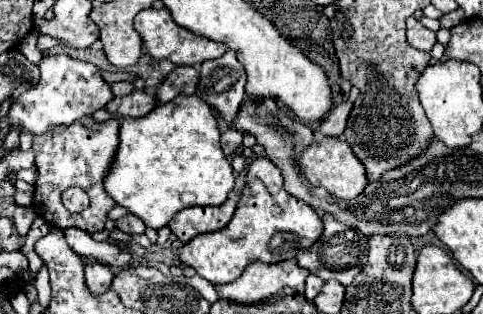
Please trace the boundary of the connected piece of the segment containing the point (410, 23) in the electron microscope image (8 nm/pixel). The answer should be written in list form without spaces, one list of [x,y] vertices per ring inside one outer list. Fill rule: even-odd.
[[[409,17],[407,19],[407,41],[419,51],[431,51],[433,45],[437,43],[437,37],[433,31],[425,29],[415,17]]]

